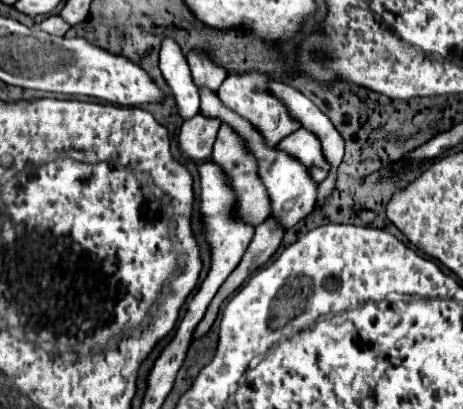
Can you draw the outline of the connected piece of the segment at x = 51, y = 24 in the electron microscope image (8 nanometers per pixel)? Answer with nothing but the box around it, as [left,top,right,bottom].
[39,15,69,35]

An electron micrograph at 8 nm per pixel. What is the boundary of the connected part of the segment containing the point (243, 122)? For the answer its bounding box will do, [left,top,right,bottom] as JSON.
[199,91,319,229]

